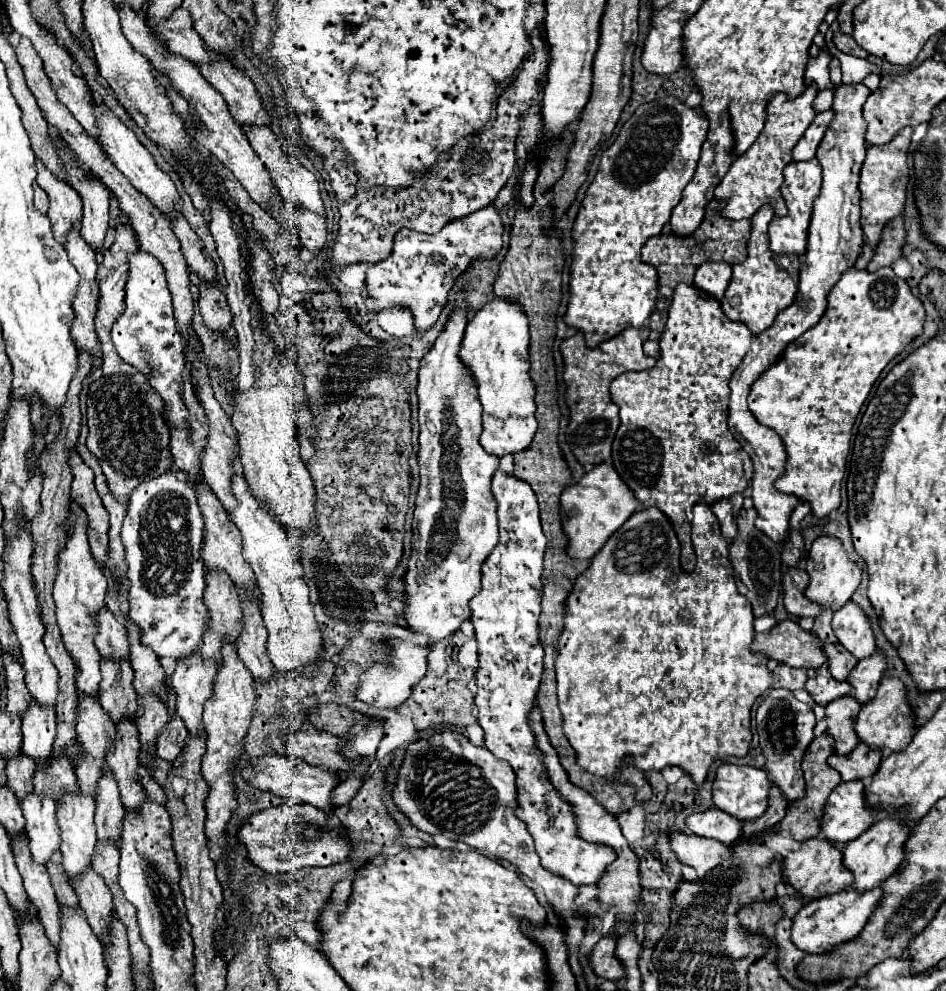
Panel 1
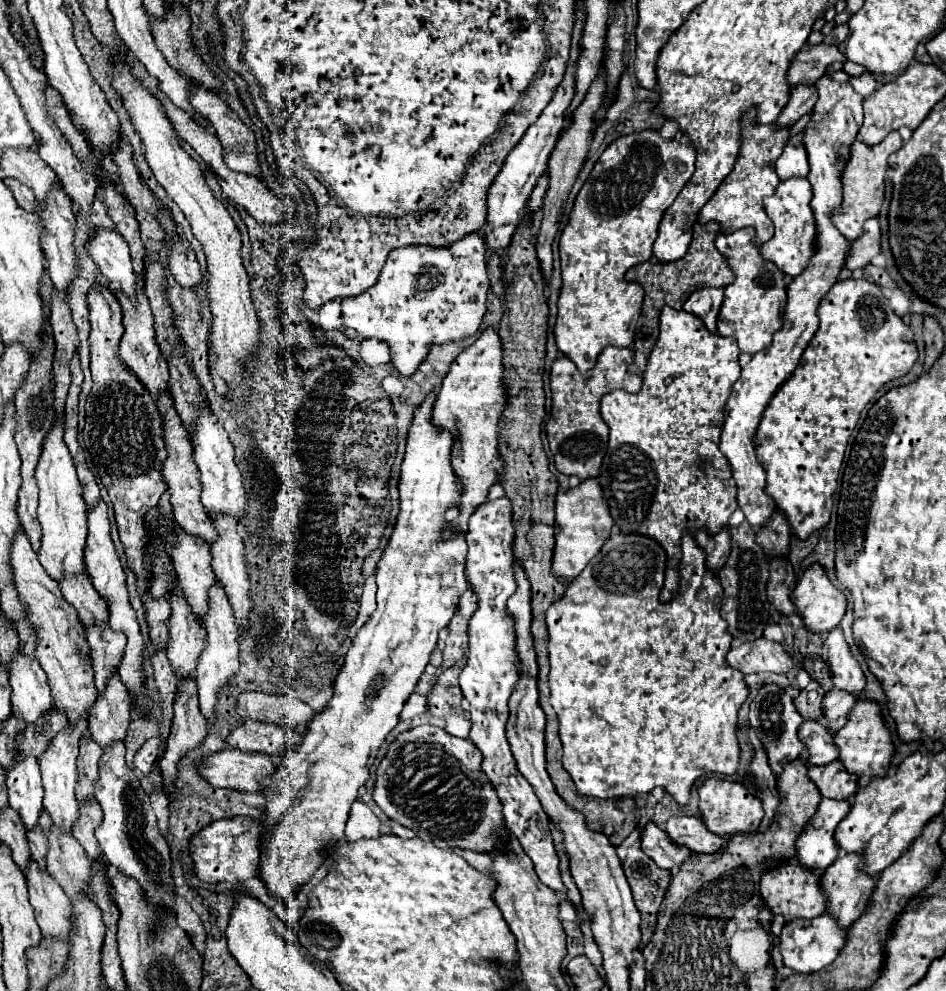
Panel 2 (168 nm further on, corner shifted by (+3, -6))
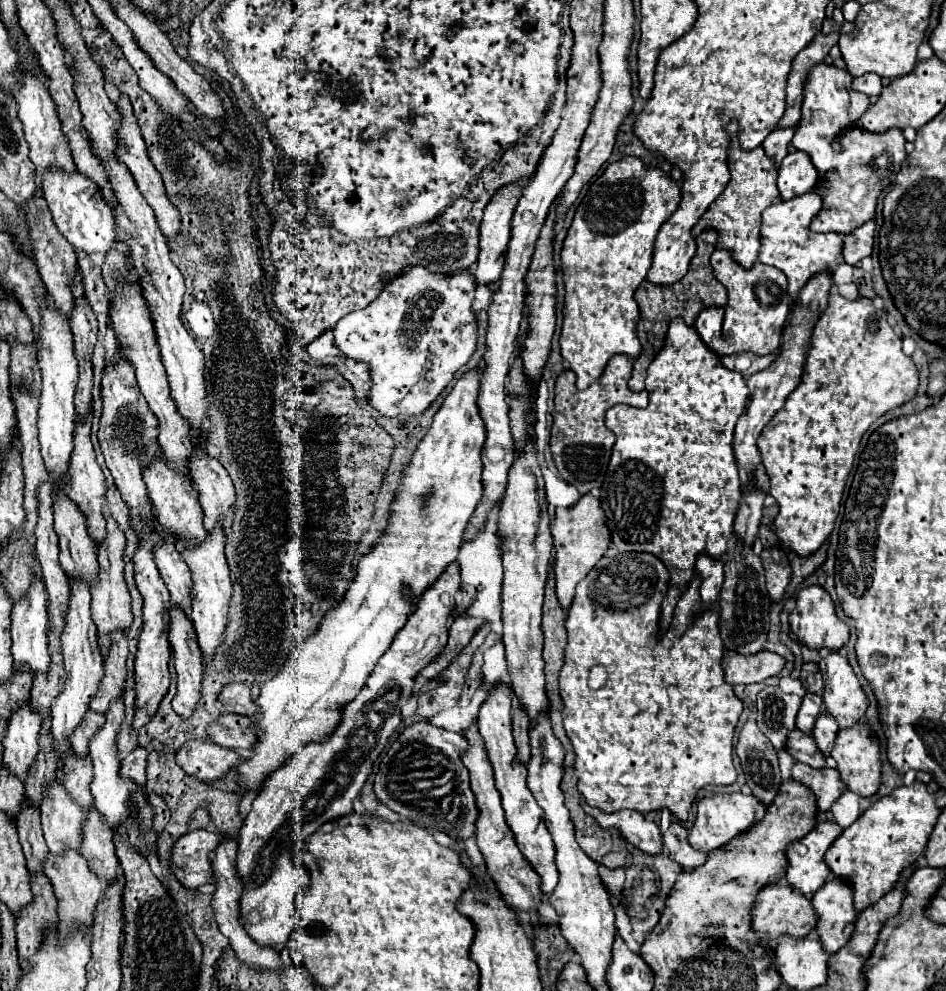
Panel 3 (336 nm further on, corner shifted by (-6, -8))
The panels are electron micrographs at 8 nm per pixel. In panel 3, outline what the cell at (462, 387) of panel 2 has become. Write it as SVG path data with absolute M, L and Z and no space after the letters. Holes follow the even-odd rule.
M472 368L454 384L450 394L444 398L442 408L436 412L428 434L418 444L410 464L404 470L402 484L392 504L392 518L386 536L382 536L372 552L358 562L358 574L340 606L326 612L318 632L302 640L294 648L284 668L272 680L268 680L266 686L262 686L262 692L256 698L256 704L262 712L254 718L254 722L258 722L258 744L254 748L256 754L238 766L240 784L244 788L258 792L266 776L276 770L288 756L298 752L308 742L320 742L336 728L340 718L338 710L358 694L366 678L372 674L378 658L390 648L392 638L406 624L408 614L412 612L410 602L400 594L402 584L410 586L414 594L420 594L444 572L450 562L456 560L466 526L484 494L480 454L486 442L486 426L476 404L480 380L482 368Z

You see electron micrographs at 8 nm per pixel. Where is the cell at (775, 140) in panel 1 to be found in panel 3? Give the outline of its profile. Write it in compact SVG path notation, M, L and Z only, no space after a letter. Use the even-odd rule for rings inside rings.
M730 122L726 126L726 132L730 134L730 182L724 188L724 192L710 204L706 214L700 220L702 228L714 228L718 230L718 248L732 250L734 260L742 264L744 268L750 268L758 260L758 252L762 246L760 238L760 222L762 222L762 210L774 204L780 194L776 188L776 166L774 158L766 156L764 148L752 148L744 150L738 142L738 124Z

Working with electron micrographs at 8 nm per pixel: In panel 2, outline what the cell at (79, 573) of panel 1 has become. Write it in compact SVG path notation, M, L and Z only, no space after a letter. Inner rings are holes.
M63 416L53 418L53 426L43 438L43 452L33 474L39 486L37 516L43 528L39 562L53 580L61 580L65 572L85 572L83 548L87 538L87 504L81 496L81 484L75 474L73 458L63 442L63 424Z

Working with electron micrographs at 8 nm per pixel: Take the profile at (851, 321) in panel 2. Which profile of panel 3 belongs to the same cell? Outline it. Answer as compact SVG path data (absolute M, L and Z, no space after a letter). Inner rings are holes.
M832 290L828 306L814 326L814 338L808 350L802 382L788 396L786 406L776 412L776 416L764 428L758 444L766 474L770 478L770 494L780 506L774 528L782 546L788 546L800 556L812 554L822 546L838 518L840 500L862 434L884 412L912 400L916 390L918 368L914 360L902 352L902 338L896 336L892 326L886 322L886 312L876 310L870 298L862 296L856 302L850 302Z

